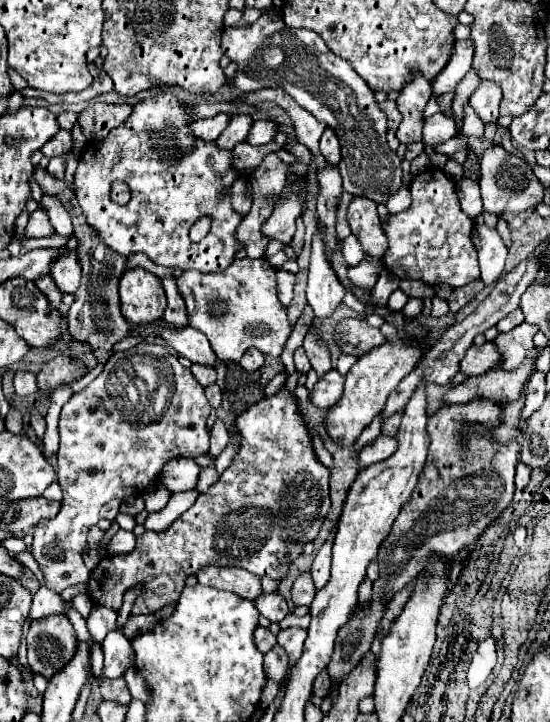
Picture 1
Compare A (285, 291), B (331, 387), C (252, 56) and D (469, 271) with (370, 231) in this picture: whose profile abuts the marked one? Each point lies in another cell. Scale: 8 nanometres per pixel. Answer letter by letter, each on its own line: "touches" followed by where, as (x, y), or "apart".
A: apart
B: apart
C: touches (366, 197)
D: touches (386, 238)

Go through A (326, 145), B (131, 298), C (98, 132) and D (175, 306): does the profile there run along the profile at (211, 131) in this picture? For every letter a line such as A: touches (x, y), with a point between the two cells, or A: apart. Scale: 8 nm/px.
A: apart
B: apart
C: apart
D: apart

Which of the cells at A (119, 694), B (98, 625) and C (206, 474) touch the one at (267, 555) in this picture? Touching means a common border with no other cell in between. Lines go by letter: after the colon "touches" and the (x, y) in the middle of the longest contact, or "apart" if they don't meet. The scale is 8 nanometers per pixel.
A: apart
B: touches (106, 607)
C: touches (211, 485)

